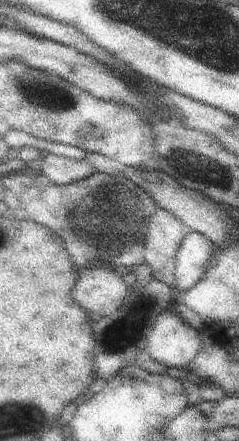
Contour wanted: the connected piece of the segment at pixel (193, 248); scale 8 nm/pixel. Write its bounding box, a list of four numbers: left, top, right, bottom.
[176,231,214,293]

